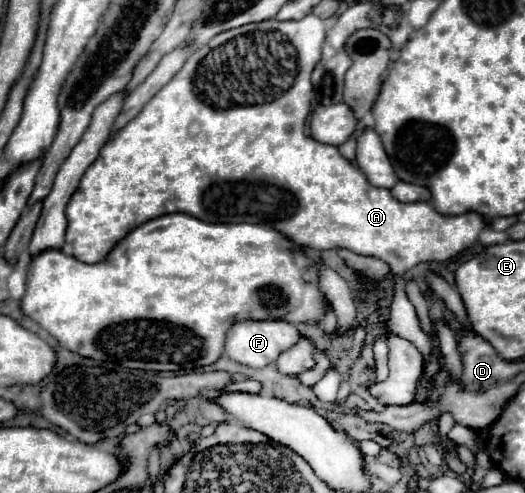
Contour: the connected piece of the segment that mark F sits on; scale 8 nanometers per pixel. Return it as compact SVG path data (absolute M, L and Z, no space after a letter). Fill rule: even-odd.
M242 320L234 322L234 326L230 326L230 330L226 332L224 352L238 364L246 364L250 368L264 368L272 364L280 356L280 352L296 344L298 338L300 332L296 330L294 324L286 320Z

